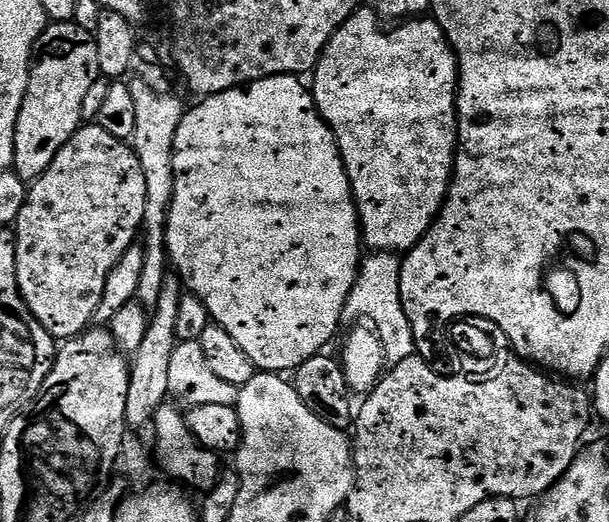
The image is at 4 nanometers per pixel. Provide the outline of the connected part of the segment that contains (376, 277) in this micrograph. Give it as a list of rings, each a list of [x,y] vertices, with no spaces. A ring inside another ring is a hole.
[[[390,252],[368,254],[361,259],[360,273],[350,290],[350,298],[346,298],[344,320],[367,322],[384,343],[384,359],[389,365],[402,362],[416,355],[414,334],[410,330],[410,322],[406,318],[406,310],[402,306],[400,293],[400,275],[402,260],[399,255]]]

